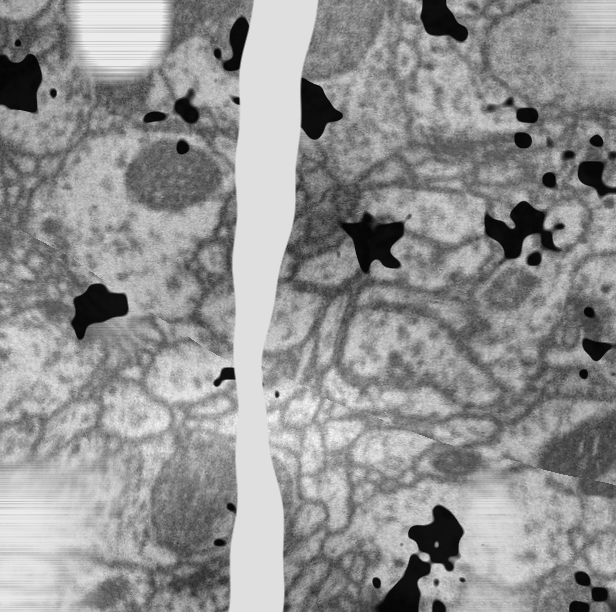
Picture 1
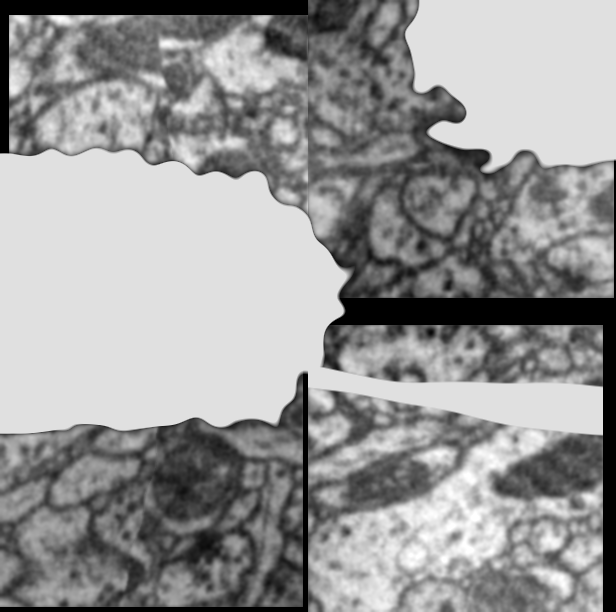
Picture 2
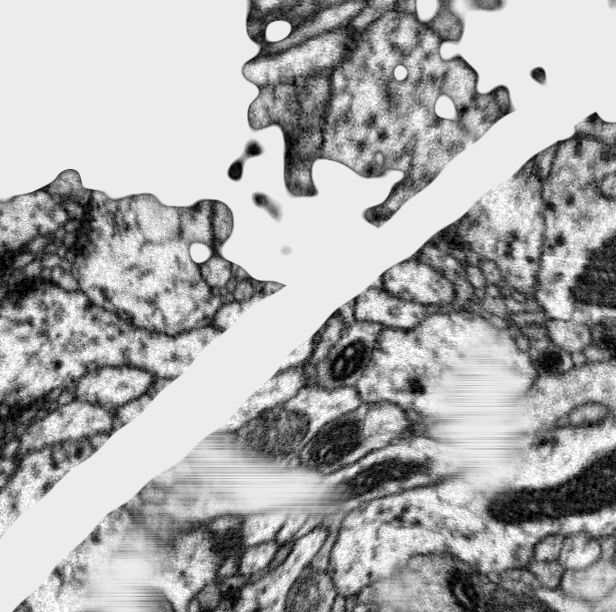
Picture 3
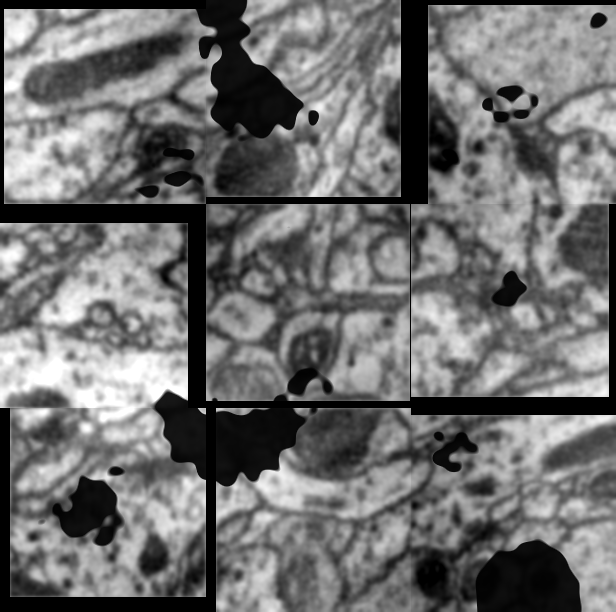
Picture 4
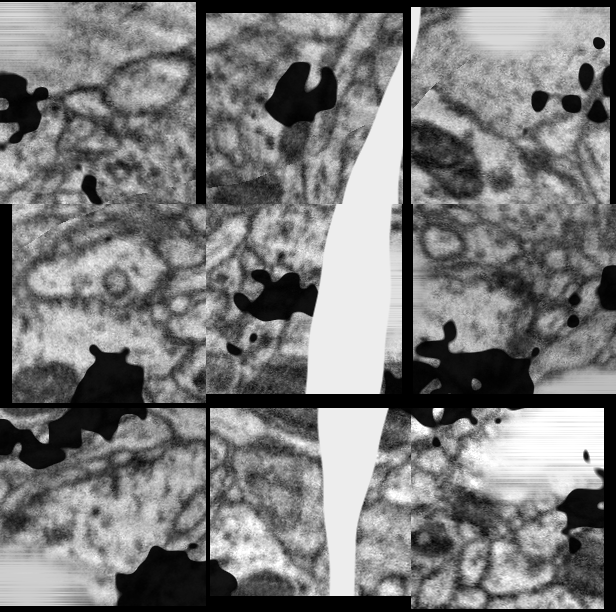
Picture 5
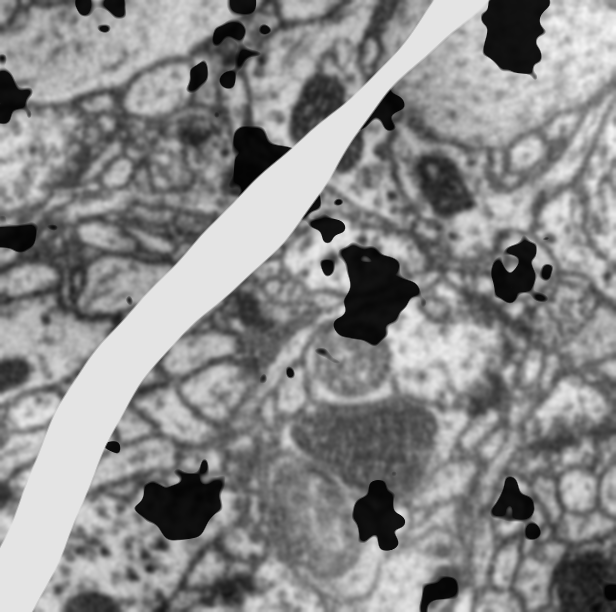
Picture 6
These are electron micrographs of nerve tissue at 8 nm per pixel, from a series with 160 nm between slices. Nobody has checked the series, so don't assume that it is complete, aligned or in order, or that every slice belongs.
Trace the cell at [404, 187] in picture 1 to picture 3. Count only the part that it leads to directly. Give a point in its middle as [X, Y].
[417, 281]

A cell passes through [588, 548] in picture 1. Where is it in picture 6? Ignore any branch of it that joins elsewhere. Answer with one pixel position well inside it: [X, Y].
[579, 491]

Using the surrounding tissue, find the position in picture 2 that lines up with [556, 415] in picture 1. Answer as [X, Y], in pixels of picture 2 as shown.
[537, 445]

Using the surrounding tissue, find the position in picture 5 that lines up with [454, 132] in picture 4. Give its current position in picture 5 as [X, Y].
[461, 141]

